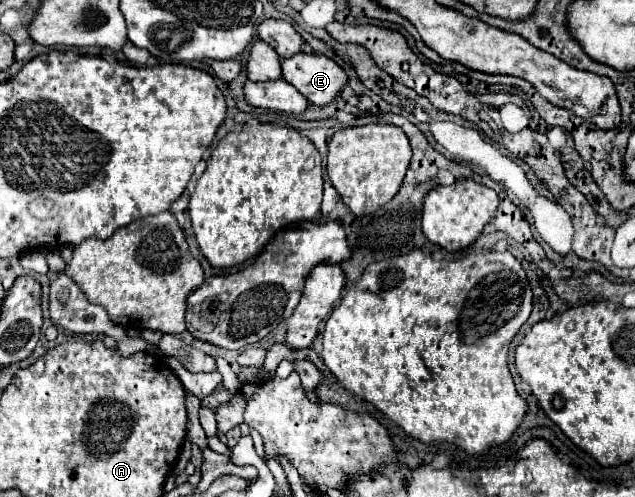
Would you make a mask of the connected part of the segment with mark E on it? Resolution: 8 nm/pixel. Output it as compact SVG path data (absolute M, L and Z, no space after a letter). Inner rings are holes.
M295 54L281 62L283 80L293 84L311 104L331 106L347 86L345 70L321 54Z

